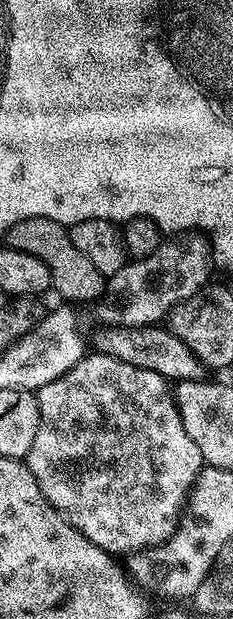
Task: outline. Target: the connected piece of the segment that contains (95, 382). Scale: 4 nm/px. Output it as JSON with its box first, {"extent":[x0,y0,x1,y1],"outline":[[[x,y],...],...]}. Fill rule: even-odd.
{"extent":[25,354,205,554],"outline":[[[84,354],[61,378],[38,388],[37,395],[37,438],[29,446],[25,463],[48,504],[106,552],[133,554],[164,544],[175,532],[189,489],[205,467],[197,442],[185,434],[168,380],[153,374],[153,370],[141,370],[141,366],[129,366],[129,362],[117,358]]]}

